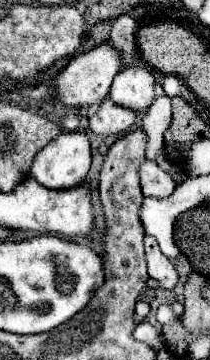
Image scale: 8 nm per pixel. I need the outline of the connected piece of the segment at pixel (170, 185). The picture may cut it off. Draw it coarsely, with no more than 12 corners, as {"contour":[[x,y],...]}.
{"contour":[[143,159],[139,179],[145,197],[167,197],[175,189],[171,175]]}

